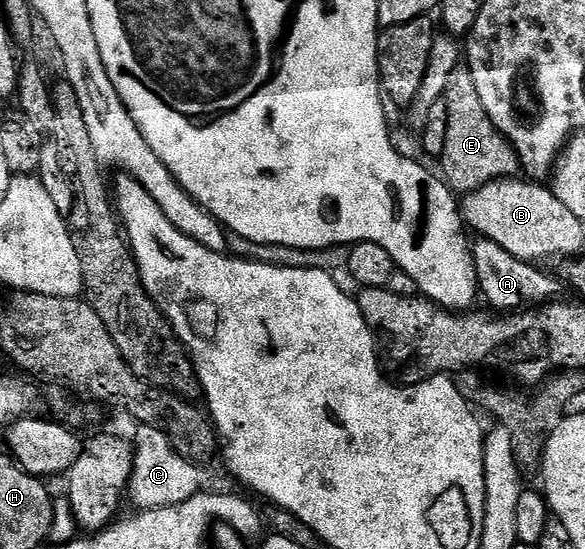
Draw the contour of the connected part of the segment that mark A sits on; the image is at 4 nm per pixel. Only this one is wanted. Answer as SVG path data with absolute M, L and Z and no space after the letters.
M483 237L473 242L474 266L478 276L478 292L481 300L487 301L494 311L521 311L527 307L537 307L549 303L559 296L557 276L549 277L541 273L537 264L521 261L516 255L508 255L500 243L492 243L492 239Z

